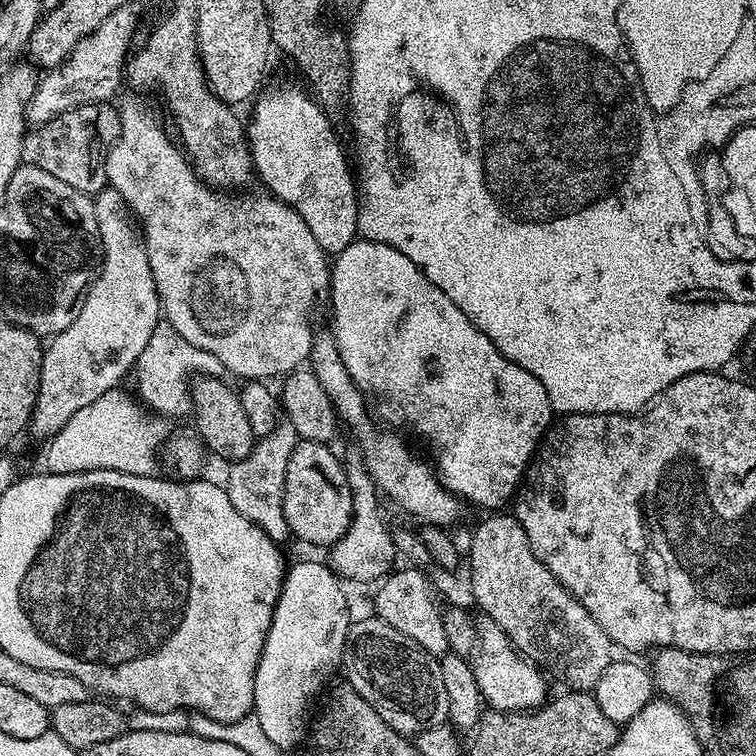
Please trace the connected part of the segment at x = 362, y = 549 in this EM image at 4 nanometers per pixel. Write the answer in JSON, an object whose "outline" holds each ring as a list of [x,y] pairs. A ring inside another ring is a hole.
{"outline":[[[350,444],[342,451],[342,463],[346,482],[352,495],[351,525],[346,534],[331,547],[328,564],[341,578],[356,582],[378,582],[391,573],[395,567],[394,560],[398,558],[396,546],[393,542],[392,533],[382,518],[378,498],[379,491],[373,482],[368,468],[364,464],[364,456],[361,454],[359,445]]]}

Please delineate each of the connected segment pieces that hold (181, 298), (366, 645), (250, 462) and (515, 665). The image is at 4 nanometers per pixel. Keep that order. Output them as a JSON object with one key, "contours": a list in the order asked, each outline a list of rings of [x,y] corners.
{"contours":[[[[124,100],[121,104],[118,104],[118,111],[120,114],[120,137],[116,139],[116,143],[111,145],[106,152],[106,174],[108,175],[108,184],[114,189],[118,190],[118,194],[122,194],[122,198],[126,198],[126,202],[132,207],[132,215],[136,217],[142,231],[144,234],[144,245],[146,246],[146,254],[150,258],[150,270],[152,271],[152,277],[154,278],[154,286],[156,287],[156,293],[160,299],[160,311],[162,313],[163,319],[167,321],[170,326],[186,338],[187,342],[191,345],[198,347],[200,350],[206,351],[208,354],[214,354],[215,358],[218,358],[221,362],[221,366],[225,373],[233,372],[234,375],[240,376],[241,381],[245,380],[263,380],[267,381],[268,376],[277,376],[277,378],[283,377],[285,374],[296,371],[297,368],[301,367],[311,357],[312,355],[312,341],[314,339],[314,331],[312,332],[312,307],[316,304],[316,299],[320,295],[327,293],[330,288],[330,260],[329,257],[324,257],[324,252],[326,252],[325,245],[318,242],[318,238],[314,238],[312,233],[313,225],[306,223],[302,218],[302,214],[298,214],[291,208],[290,205],[284,204],[281,200],[277,200],[275,196],[271,194],[265,194],[263,191],[252,192],[249,196],[240,196],[244,194],[236,194],[236,196],[231,200],[231,195],[225,194],[223,191],[217,190],[215,188],[209,188],[203,180],[200,179],[200,175],[196,172],[195,168],[192,167],[192,163],[188,160],[188,157],[184,154],[184,149],[171,135],[170,137],[164,133],[164,124],[162,121],[156,117],[156,112],[152,108],[147,108],[140,100]]],[[[353,619],[345,638],[343,679],[358,690],[390,727],[403,736],[415,738],[422,731],[447,725],[448,699],[442,682],[439,659],[422,650],[406,634],[386,621]]],[[[286,422],[276,425],[270,434],[259,437],[253,443],[250,454],[246,458],[235,461],[228,472],[226,491],[234,510],[250,522],[254,522],[268,535],[271,540],[284,542],[289,539],[290,533],[286,514],[284,513],[284,482],[286,480],[286,462],[290,462],[290,454],[294,454],[298,437],[294,426]]],[[[476,620],[476,650],[471,666],[483,703],[489,709],[498,712],[526,712],[540,707],[549,695],[544,685],[545,673],[517,652],[508,636],[493,620]]]]}

